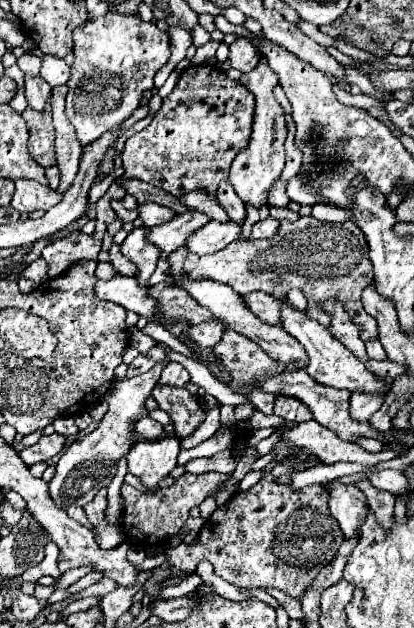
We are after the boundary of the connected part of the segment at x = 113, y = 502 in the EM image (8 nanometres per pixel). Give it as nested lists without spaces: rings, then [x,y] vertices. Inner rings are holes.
[[[126,458],[118,460],[116,466],[116,476],[112,480],[112,484],[108,486],[108,508],[106,508],[106,520],[110,524],[118,524],[120,512],[122,512],[122,498],[120,498],[120,486],[124,482],[124,474],[128,472],[126,468]]]

